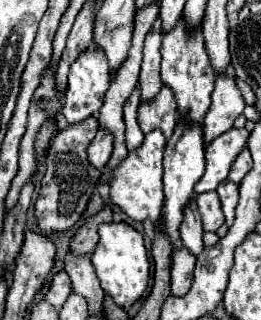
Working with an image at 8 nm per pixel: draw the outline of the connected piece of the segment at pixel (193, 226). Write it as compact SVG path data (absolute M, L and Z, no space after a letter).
M191 201L191 203L185 207L185 219L183 219L179 231L181 231L183 247L197 257L197 255L205 249L205 245L203 245L201 217L199 217L199 211L197 211L195 201Z

